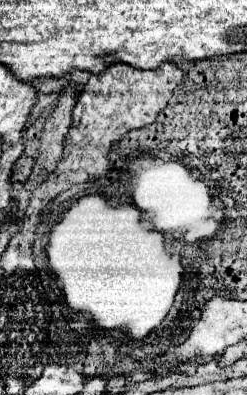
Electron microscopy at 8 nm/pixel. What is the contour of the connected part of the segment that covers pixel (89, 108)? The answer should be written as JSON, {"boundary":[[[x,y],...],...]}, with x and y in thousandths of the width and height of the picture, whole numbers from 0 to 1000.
{"boundary":[[[470,154],[437,165],[413,185],[372,190],[340,215],[291,286],[291,322],[259,352],[259,387],[219,438],[227,458],[259,453],[259,463],[235,463],[227,478],[251,484],[308,463],[340,463],[356,453],[397,453],[429,443],[445,367],[486,357],[526,327],[623,311],[632,291],[672,271],[696,241],[696,215],[713,225],[737,210],[737,200],[745,185],[696,154],[672,154],[615,180],[543,175],[494,154]]]}

